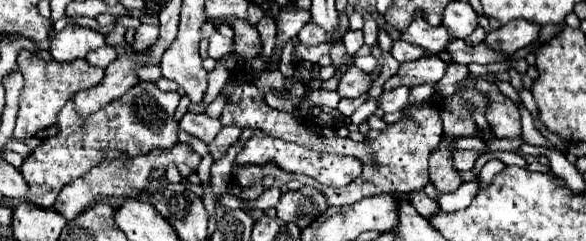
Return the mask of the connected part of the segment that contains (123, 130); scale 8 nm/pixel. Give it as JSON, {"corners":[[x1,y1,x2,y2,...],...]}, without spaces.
{"corners":[[139,81,123,97,111,101,97,113,81,117,71,99,65,103,63,111,57,115,59,133,55,137,43,139,41,145,21,163,19,173,29,183,27,199,33,205,49,209,55,203,59,191,83,177,93,165,111,159,131,159,137,155,151,153,153,149,169,149,177,143,179,123,175,121,175,109,179,105,179,93,159,91,151,81]]}

